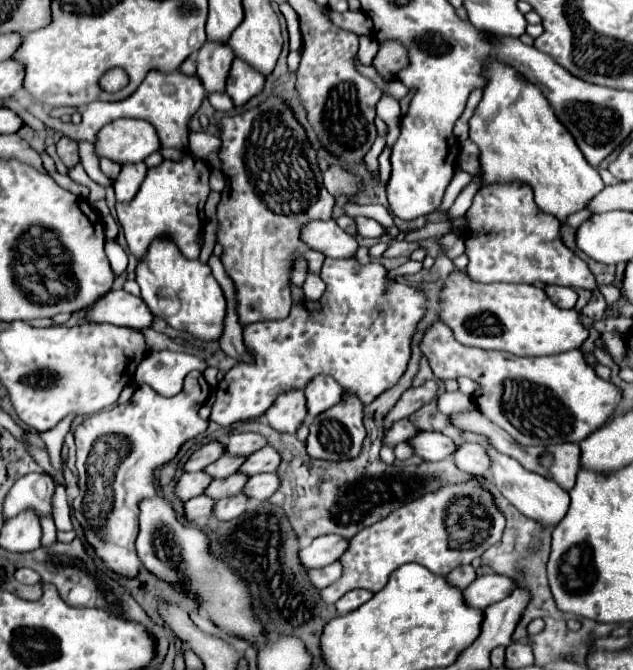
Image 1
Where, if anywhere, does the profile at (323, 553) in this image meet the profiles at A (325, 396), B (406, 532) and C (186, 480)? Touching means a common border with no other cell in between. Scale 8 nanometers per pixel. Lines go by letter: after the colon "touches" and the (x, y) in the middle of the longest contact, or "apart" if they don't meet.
A: apart
B: touches (345, 551)
C: apart

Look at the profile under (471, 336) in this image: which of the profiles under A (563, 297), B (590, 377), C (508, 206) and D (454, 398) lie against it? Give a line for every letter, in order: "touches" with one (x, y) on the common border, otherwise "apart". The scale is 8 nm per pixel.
A: touches (552, 302)
B: touches (499, 349)
C: touches (500, 281)
D: apart

